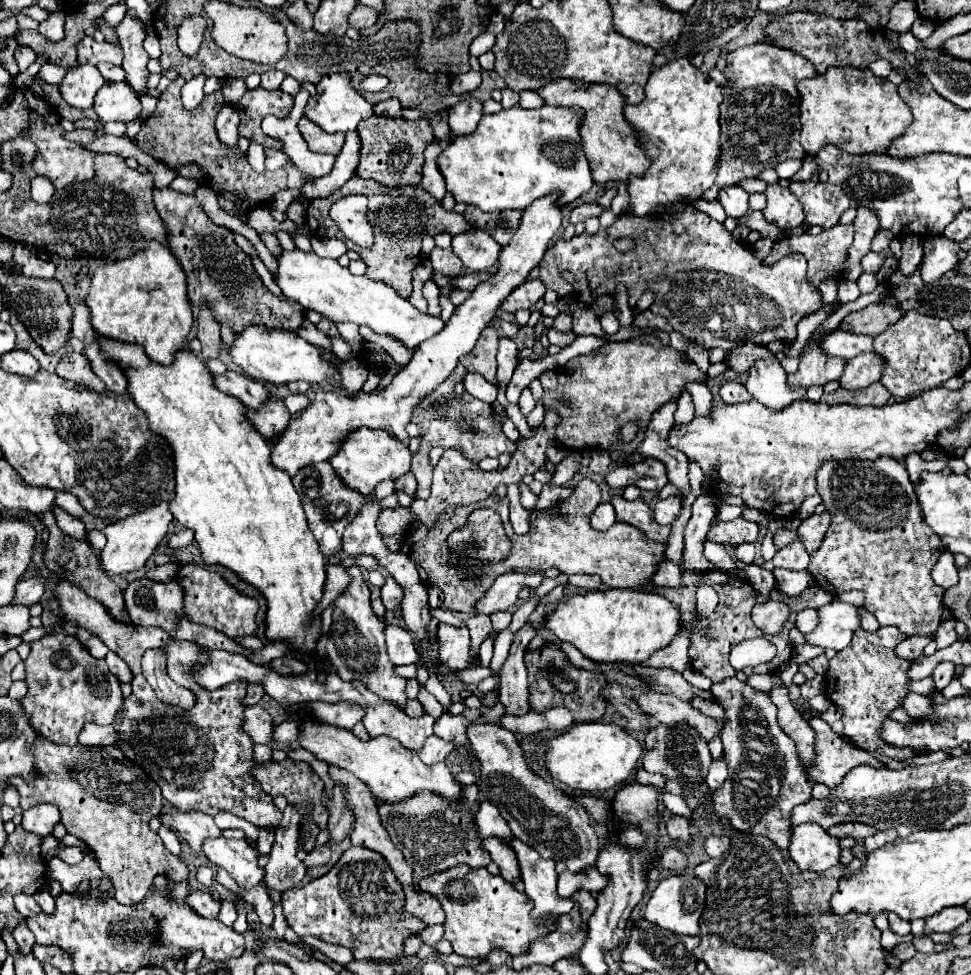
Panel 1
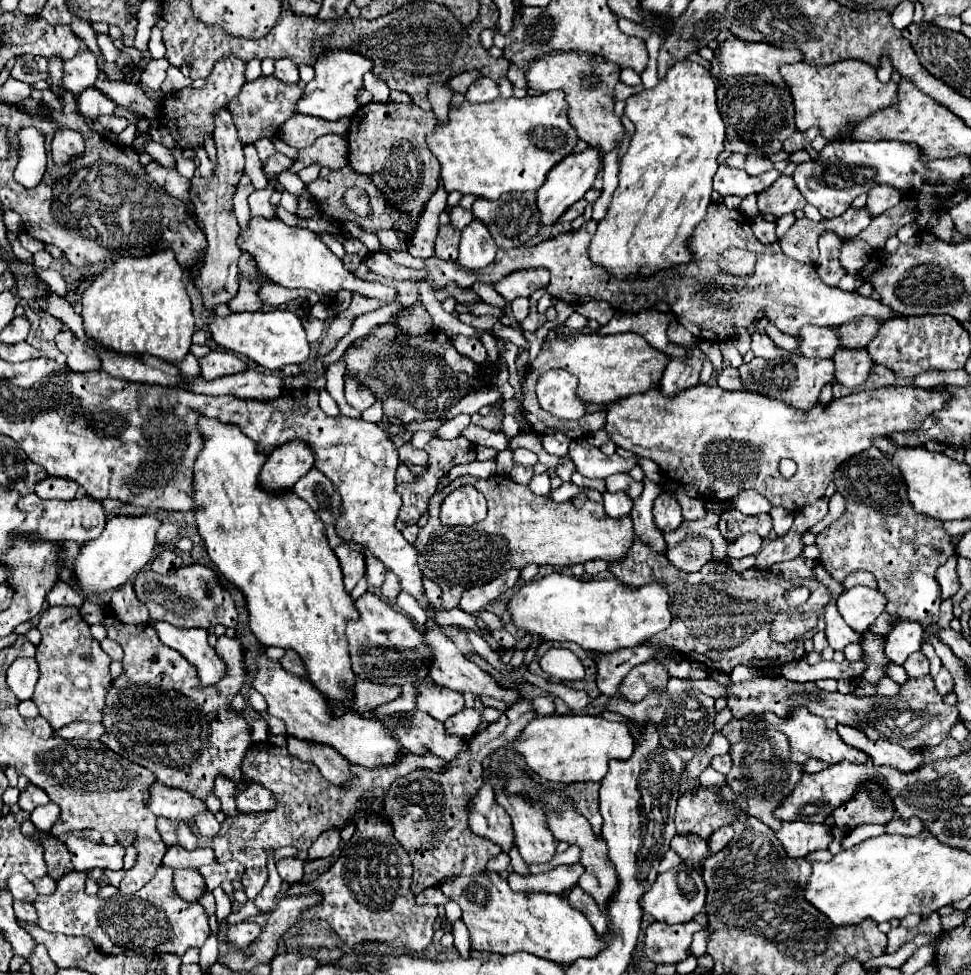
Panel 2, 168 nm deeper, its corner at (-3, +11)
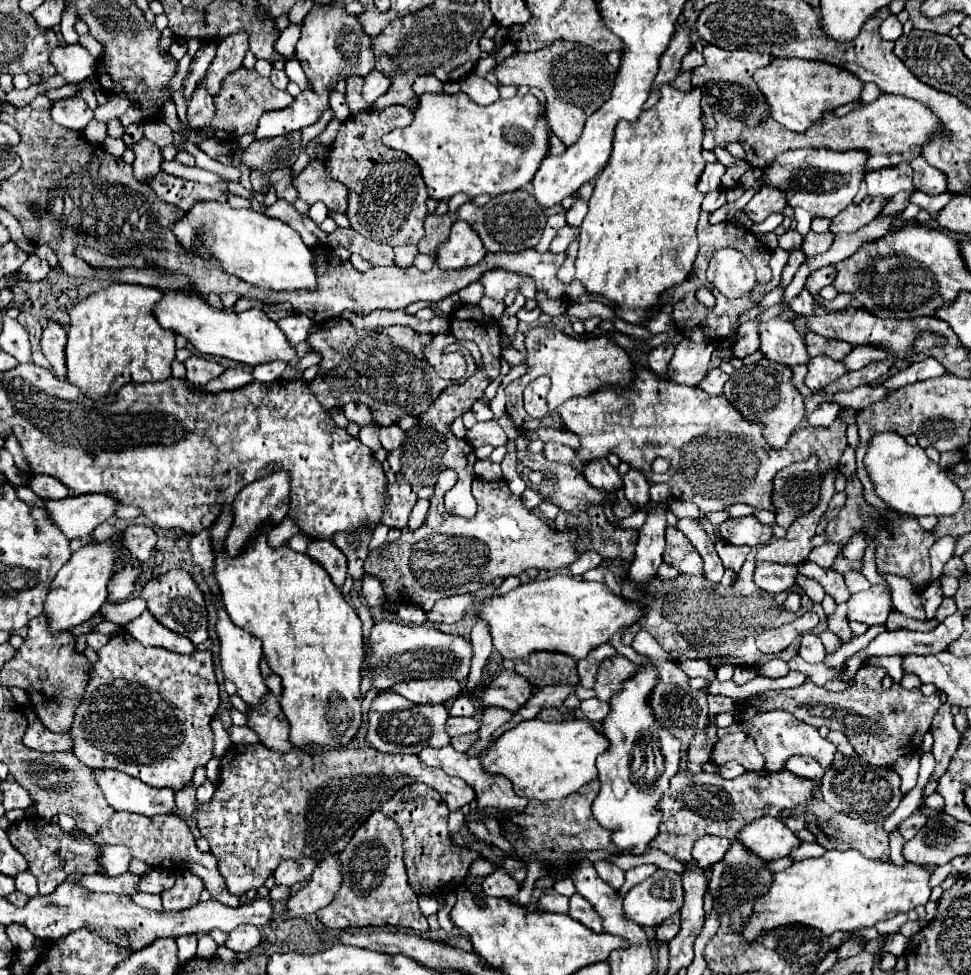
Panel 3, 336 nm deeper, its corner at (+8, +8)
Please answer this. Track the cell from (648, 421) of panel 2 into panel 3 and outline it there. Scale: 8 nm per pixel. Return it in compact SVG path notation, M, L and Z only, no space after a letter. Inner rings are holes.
M636 367L634 371L636 371L634 379L630 381L628 387L604 385L600 391L594 391L588 397L572 397L566 403L562 403L558 407L562 429L578 435L580 447L574 453L578 455L580 461L586 463L588 459L616 453L620 461L628 463L632 469L644 469L648 479L652 479L654 483L666 483L672 489L672 499L696 503L700 511L706 515L712 511L724 511L734 503L748 503L754 507L770 509L772 479L780 469L792 463L804 461L810 455L818 455L820 469L822 473L826 473L826 469L838 465L848 445L846 425L838 417L828 429L820 429L820 427L798 429L792 435L792 439L788 439L784 449L772 451L764 443L760 425L744 421L742 415L724 399L724 395L708 395L700 387L688 387L688 385L662 379L654 371L648 371L646 367ZM656 457L664 457L670 461L670 469L662 475L656 475L650 471L650 463Z

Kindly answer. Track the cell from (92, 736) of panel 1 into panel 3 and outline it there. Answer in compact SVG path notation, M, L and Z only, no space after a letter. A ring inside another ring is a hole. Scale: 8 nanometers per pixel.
M30 709L28 711L28 729L24 733L22 743L28 749L42 751L42 753L56 753L56 751L70 751L72 749L72 739L68 733L52 733L48 727L36 719L36 713Z

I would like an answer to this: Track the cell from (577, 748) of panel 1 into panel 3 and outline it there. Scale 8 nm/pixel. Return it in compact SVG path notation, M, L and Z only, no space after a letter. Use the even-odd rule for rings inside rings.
M530 719L510 731L504 731L496 743L488 747L486 755L480 757L480 765L488 775L506 777L516 795L550 801L564 799L596 779L596 757L606 749L608 741L586 721L546 723L540 719Z

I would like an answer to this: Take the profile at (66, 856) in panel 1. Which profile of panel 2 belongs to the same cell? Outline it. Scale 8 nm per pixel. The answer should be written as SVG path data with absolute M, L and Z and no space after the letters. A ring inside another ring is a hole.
M73 834L65 838L65 844L77 872L83 872L89 868L107 868L107 870L123 868L125 848L121 848L119 844L105 846L103 842L75 838Z

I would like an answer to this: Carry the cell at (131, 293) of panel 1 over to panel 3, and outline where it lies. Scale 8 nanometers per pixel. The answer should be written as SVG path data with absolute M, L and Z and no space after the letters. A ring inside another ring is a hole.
M112 283L110 287L86 297L70 311L70 327L68 327L68 343L66 343L66 367L68 381L80 391L100 403L114 403L116 393L128 383L148 383L148 381L166 381L170 379L170 363L174 361L174 339L172 331L166 331L158 325L152 315L154 303L162 297L162 291L142 285L128 283Z

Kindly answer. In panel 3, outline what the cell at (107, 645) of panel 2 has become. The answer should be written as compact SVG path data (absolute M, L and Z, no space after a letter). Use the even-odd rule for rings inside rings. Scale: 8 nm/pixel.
M94 631L94 633L90 633L90 635L86 637L88 647L92 647L94 651L98 651L100 647L104 647L108 641L110 641L110 637L108 637L108 635L102 635L102 633L98 633L98 631Z

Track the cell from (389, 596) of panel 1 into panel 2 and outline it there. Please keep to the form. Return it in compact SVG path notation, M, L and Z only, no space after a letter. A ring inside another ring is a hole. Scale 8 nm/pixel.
M387 572L385 582L383 582L383 586L381 586L381 594L383 594L387 600L393 602L393 600L399 596L399 592L401 592L401 586L399 586L397 576L395 576L393 572Z

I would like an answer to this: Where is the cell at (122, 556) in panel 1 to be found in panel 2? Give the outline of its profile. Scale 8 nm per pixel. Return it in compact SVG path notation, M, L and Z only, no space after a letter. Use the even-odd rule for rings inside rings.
M141 514L141 516L111 516L107 518L107 526L103 534L91 542L87 542L77 560L75 560L75 578L77 584L89 594L103 594L125 584L133 574L137 574L147 562L153 558L153 550L157 546L157 530L161 526L159 514Z

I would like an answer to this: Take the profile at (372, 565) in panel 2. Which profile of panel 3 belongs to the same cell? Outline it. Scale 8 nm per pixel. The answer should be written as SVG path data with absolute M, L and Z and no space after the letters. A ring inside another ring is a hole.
M358 525L358 527L348 527L348 531L334 533L332 543L346 555L348 559L348 573L354 579L362 579L364 571L362 565L368 557L368 545L372 541L374 527L372 525Z

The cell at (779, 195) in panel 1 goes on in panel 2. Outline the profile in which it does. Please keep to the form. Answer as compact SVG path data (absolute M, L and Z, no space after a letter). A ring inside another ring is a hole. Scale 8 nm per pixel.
M781 174L771 188L759 192L759 210L773 214L773 216L785 216L795 210L803 210L807 200L803 200L803 194L795 186L791 176Z

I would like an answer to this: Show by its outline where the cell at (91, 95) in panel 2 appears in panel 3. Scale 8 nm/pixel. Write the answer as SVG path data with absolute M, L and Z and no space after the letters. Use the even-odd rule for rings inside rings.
M70 97L70 99L54 101L50 107L50 115L62 127L78 131L78 133L84 131L88 121L94 117L92 109L86 105L86 101L82 97Z

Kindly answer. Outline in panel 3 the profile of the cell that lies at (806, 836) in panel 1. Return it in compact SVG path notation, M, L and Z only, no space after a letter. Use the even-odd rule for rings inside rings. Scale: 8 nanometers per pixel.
M758 817L752 823L744 825L736 839L754 855L772 861L772 859L780 859L786 857L790 853L790 849L794 849L800 839L788 829L784 827L784 823L776 817Z

